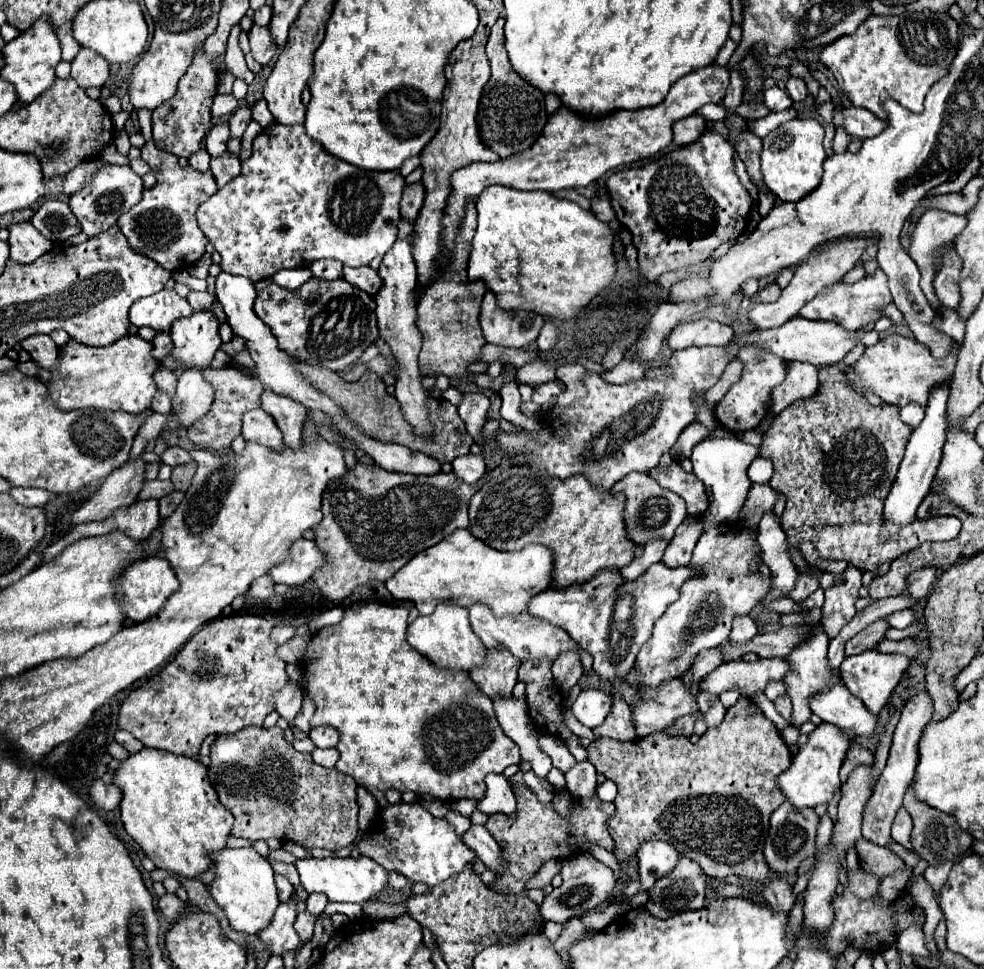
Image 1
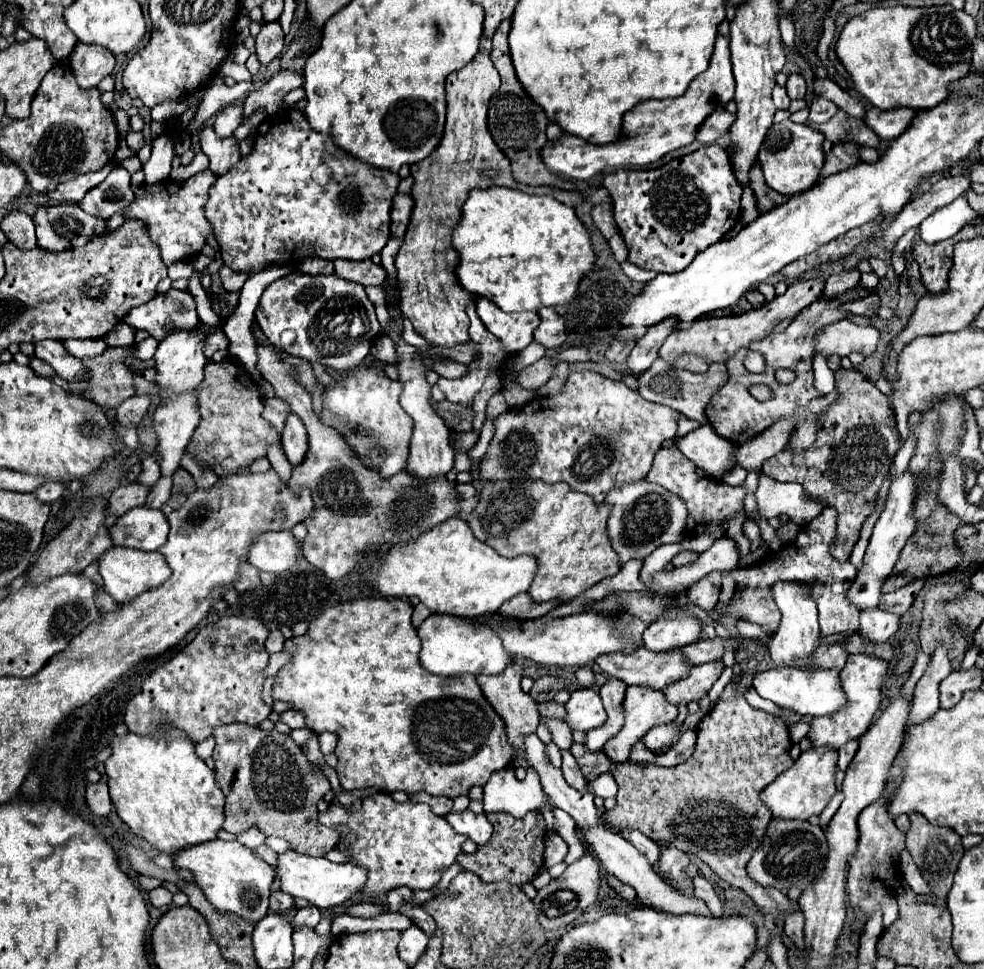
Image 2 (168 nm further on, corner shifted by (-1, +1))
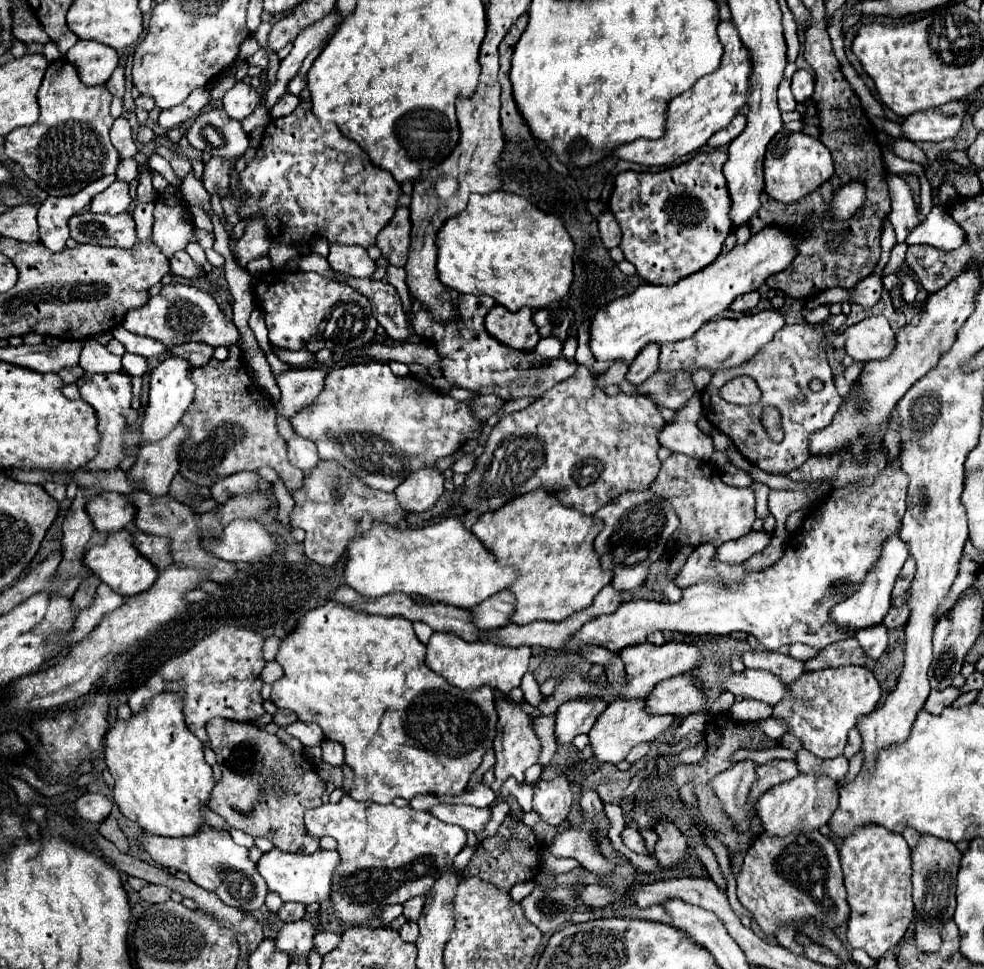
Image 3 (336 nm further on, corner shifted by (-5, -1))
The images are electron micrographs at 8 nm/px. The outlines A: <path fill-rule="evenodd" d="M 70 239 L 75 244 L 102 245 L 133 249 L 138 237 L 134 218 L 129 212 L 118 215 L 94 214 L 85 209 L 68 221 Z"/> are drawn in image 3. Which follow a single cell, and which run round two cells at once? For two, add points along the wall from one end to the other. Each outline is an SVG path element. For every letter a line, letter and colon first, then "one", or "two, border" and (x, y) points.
A: one

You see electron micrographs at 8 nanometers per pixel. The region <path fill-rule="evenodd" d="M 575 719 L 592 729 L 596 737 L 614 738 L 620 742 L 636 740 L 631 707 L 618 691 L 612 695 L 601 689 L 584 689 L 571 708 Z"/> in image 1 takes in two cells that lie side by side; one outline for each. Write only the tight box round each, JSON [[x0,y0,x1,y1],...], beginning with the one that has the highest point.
[[570,688,612,729],[592,691,637,742]]

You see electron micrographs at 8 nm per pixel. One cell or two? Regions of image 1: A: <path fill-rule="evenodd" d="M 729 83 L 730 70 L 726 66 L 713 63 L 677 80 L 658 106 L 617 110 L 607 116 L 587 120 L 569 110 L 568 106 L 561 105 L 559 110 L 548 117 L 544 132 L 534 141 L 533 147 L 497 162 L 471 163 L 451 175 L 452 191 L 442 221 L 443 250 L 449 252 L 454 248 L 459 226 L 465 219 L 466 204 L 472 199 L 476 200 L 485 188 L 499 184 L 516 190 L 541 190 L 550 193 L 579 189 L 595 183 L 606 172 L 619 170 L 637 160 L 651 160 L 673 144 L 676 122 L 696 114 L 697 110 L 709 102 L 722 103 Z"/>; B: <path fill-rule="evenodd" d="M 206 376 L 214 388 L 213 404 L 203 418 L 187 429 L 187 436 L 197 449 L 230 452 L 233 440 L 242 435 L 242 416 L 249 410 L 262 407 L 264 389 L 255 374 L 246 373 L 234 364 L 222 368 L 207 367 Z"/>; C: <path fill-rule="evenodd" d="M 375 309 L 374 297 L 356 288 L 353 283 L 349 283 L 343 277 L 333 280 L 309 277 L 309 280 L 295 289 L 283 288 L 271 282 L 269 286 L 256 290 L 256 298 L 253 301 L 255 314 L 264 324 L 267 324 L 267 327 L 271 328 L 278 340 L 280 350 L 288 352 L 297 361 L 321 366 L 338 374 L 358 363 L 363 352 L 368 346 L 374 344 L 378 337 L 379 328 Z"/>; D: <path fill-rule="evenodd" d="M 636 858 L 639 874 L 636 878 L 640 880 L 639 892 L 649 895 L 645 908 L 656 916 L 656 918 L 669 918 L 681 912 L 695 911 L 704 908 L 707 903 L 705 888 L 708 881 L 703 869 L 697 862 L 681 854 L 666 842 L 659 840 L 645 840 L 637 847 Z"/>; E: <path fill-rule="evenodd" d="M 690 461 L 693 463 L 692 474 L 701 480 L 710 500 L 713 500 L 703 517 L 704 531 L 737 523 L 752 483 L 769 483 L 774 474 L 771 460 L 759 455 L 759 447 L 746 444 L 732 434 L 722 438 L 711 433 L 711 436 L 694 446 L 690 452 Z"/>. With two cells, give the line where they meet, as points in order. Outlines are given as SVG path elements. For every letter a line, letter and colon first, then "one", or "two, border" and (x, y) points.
A: one
B: one
C: one
D: two, border (681, 857), (648, 890), (648, 893)
E: two, border (759, 455), (746, 469), (752, 482)

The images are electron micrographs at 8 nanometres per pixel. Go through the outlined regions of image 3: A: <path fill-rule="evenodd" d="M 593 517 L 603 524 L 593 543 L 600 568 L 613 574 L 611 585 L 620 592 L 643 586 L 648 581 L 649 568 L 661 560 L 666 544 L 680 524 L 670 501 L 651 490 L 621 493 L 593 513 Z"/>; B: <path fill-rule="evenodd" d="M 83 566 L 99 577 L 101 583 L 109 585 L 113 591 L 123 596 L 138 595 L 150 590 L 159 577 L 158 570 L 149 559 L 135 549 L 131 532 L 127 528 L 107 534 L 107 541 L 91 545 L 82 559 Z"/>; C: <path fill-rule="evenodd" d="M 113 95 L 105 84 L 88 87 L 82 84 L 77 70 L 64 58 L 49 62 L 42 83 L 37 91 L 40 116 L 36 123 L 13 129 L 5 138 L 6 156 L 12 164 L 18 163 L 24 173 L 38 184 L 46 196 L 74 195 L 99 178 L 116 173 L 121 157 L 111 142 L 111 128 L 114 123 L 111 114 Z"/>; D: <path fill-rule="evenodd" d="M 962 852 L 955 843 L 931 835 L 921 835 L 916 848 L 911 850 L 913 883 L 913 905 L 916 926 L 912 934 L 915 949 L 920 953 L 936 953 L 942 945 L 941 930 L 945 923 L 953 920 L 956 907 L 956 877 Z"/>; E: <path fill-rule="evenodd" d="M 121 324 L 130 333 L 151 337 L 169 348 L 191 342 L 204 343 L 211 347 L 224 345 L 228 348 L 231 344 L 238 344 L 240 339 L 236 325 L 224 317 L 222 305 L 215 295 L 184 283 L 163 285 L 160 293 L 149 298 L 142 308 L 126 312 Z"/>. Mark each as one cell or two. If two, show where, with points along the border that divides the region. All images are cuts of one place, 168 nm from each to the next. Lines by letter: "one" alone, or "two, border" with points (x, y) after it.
A: one
B: one
C: one
D: one
E: one

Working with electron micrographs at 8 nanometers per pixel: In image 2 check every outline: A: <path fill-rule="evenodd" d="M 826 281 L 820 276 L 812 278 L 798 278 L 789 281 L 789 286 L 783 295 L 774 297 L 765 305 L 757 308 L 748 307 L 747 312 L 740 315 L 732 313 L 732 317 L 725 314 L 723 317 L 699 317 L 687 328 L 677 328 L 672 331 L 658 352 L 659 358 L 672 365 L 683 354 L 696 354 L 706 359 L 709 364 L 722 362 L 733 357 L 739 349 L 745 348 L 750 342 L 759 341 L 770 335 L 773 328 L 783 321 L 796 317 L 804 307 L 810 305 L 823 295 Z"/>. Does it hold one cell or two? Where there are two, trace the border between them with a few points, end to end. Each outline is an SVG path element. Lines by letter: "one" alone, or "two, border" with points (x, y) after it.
A: one

